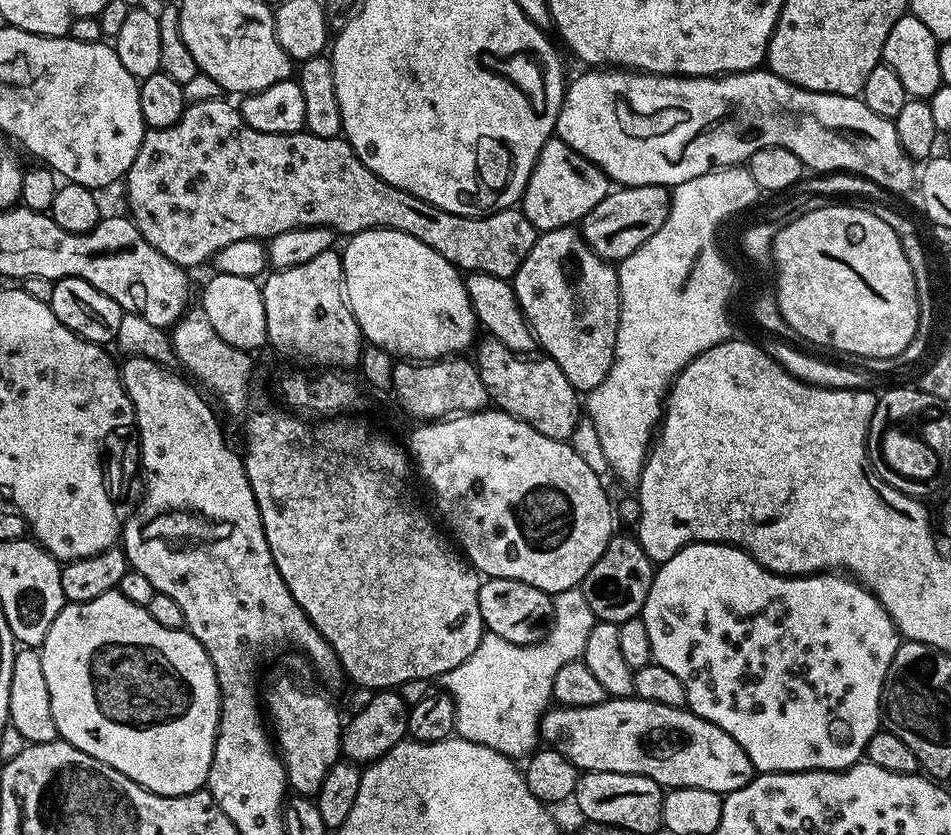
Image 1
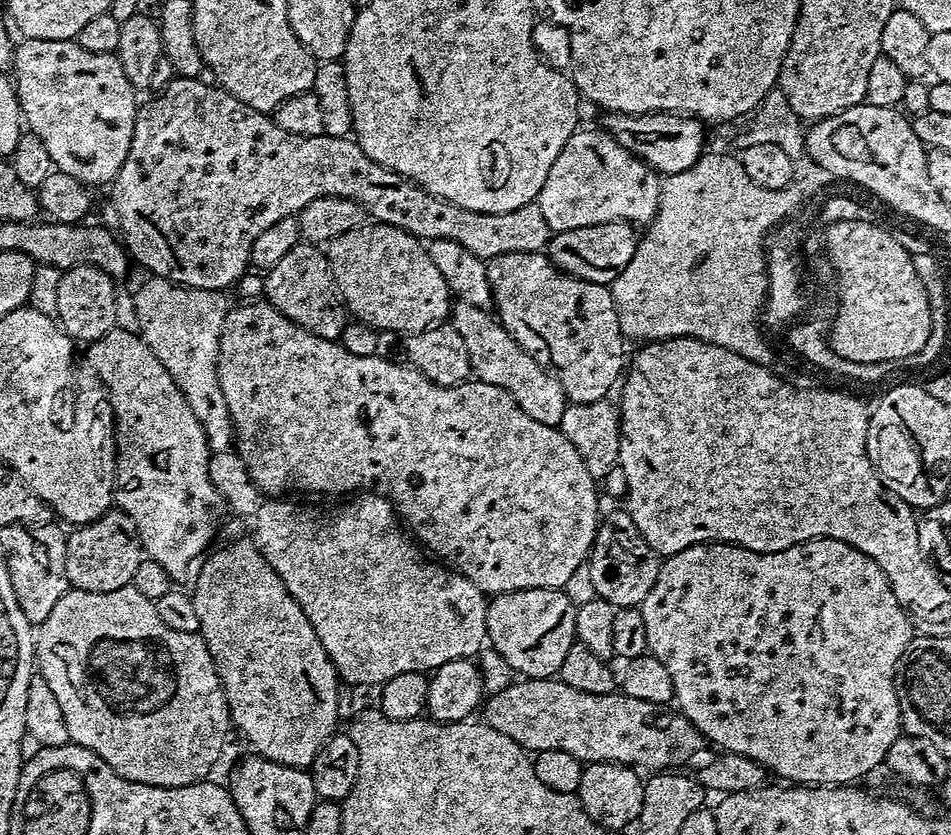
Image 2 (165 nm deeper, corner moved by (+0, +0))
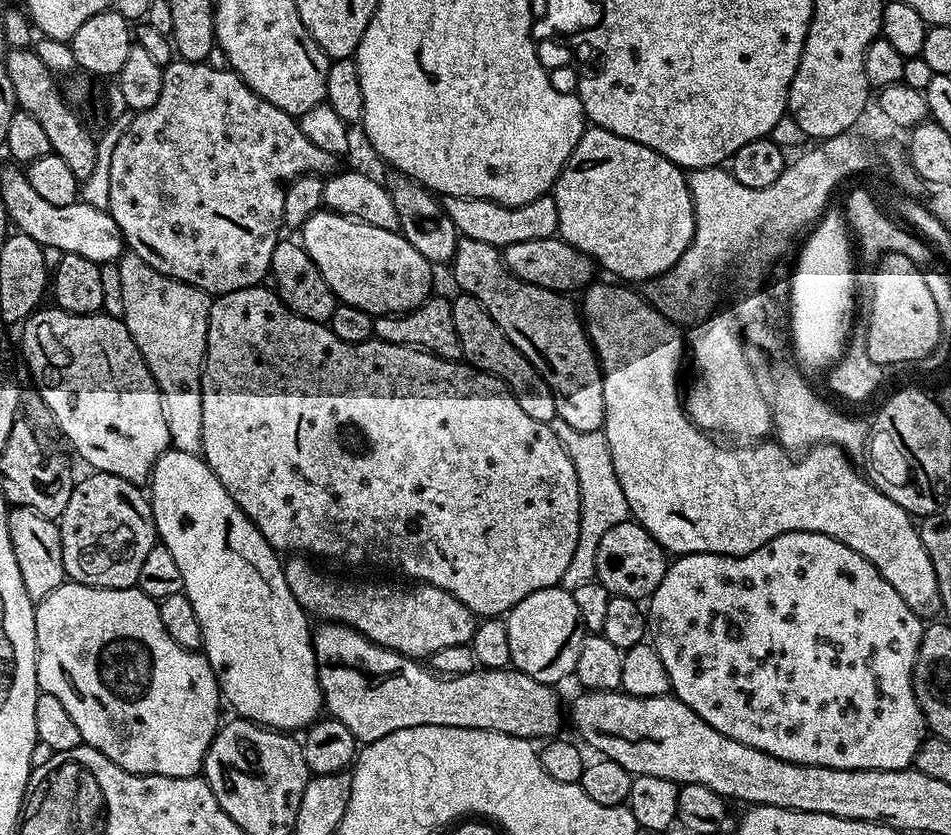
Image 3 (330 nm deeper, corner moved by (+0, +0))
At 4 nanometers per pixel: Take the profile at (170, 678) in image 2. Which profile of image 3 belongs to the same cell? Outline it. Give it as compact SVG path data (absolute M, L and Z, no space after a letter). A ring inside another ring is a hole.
M65 582L59 584L45 600L35 605L36 610L36 682L40 692L54 694L62 707L70 714L70 719L78 725L78 734L82 734L84 744L98 750L110 758L122 770L139 776L195 776L204 767L204 759L212 739L221 727L220 708L222 697L216 681L216 671L210 666L203 651L183 648L166 634L162 626L160 605L151 600L146 593L133 586L130 588L91 588L85 584Z

